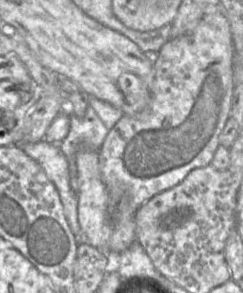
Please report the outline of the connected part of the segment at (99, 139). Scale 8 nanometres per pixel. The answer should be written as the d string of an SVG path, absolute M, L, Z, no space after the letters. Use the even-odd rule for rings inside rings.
M89 105L84 117L80 118L71 115L70 121L69 133L61 141L60 149L69 162L71 187L78 193L78 172L76 170L75 154L79 149L89 149L99 152L109 129Z

